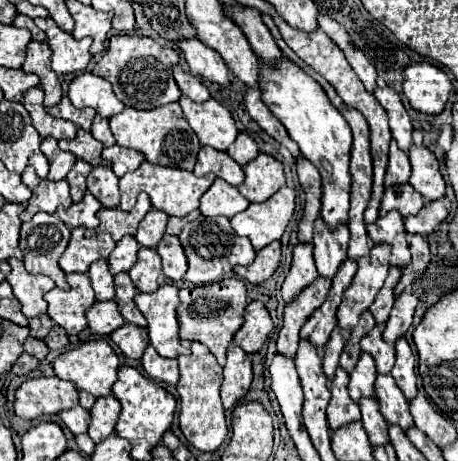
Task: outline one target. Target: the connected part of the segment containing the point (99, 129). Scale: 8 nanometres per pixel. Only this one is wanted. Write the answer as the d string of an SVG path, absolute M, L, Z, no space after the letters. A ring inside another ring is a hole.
M95 115L93 119L93 127L91 127L91 133L97 141L101 141L105 147L109 145L115 145L115 139L113 139L113 133L109 129L109 119L101 117L101 115Z

